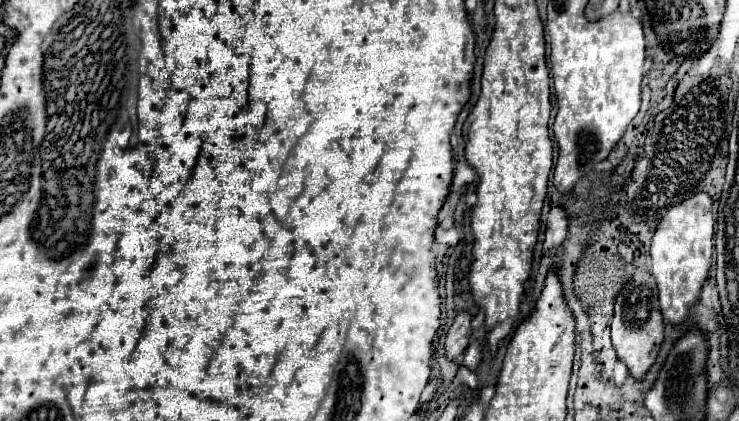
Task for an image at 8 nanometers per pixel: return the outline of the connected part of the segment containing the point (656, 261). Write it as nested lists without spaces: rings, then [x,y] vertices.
[[[706,192],[688,196],[662,216],[652,236],[652,246],[650,246],[652,274],[658,282],[664,322],[680,324],[688,316],[690,306],[700,296],[700,290],[708,278],[710,260],[712,260],[712,238],[714,238],[714,218],[710,208],[712,200]]]

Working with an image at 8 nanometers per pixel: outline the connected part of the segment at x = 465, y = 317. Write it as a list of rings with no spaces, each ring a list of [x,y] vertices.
[[[462,312],[456,316],[456,320],[446,336],[446,356],[450,360],[460,360],[460,356],[468,348],[470,336],[472,336],[470,322],[472,322],[472,316],[468,312]]]

